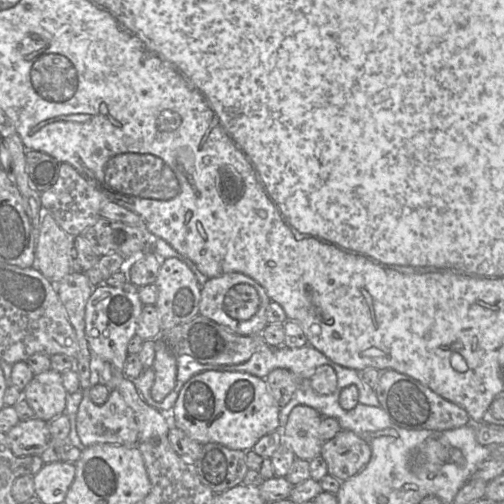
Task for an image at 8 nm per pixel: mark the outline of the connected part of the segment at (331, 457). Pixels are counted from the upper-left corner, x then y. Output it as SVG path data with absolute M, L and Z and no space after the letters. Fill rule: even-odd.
M341 430L334 438L323 443L320 455L328 467L328 474L341 482L357 475L370 462L372 451L370 446L354 432Z

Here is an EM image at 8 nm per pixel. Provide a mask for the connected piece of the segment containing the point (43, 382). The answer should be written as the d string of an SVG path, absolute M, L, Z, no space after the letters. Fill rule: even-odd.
M52 369L34 375L22 391L22 397L35 413L34 418L46 422L65 413L67 395L61 373Z

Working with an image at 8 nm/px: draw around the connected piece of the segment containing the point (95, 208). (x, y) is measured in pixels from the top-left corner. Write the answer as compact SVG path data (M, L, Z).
M60 163L56 183L40 196L44 213L51 214L60 228L72 236L81 235L87 228L93 226L101 217L100 211L103 204L108 201L92 182L69 163Z

